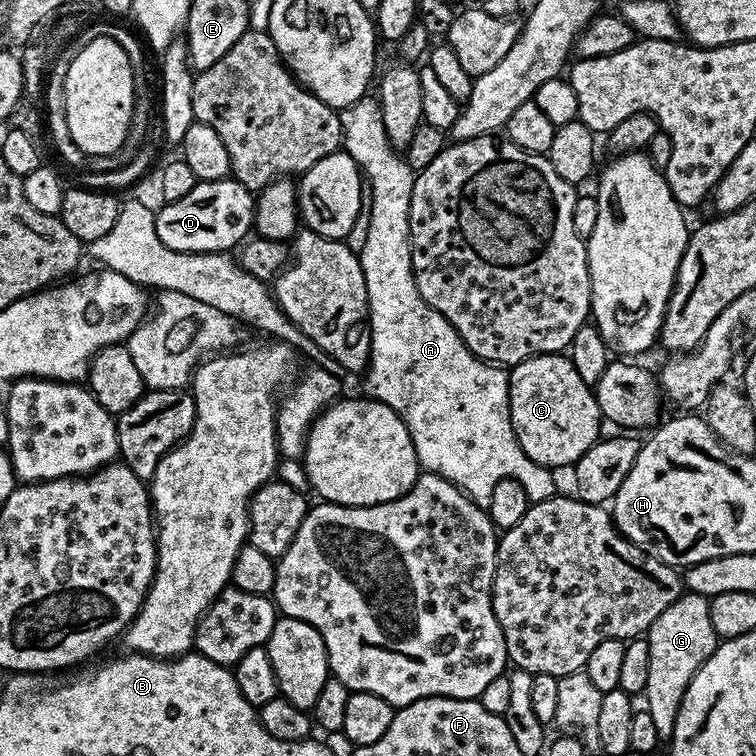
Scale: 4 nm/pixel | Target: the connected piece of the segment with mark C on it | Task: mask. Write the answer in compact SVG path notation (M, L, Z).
M564 354L551 356L531 356L521 364L511 365L508 372L508 401L510 402L510 418L516 431L522 450L534 462L543 468L557 470L575 465L576 461L601 439L600 424L602 417L596 401L595 391L574 370L571 360Z

